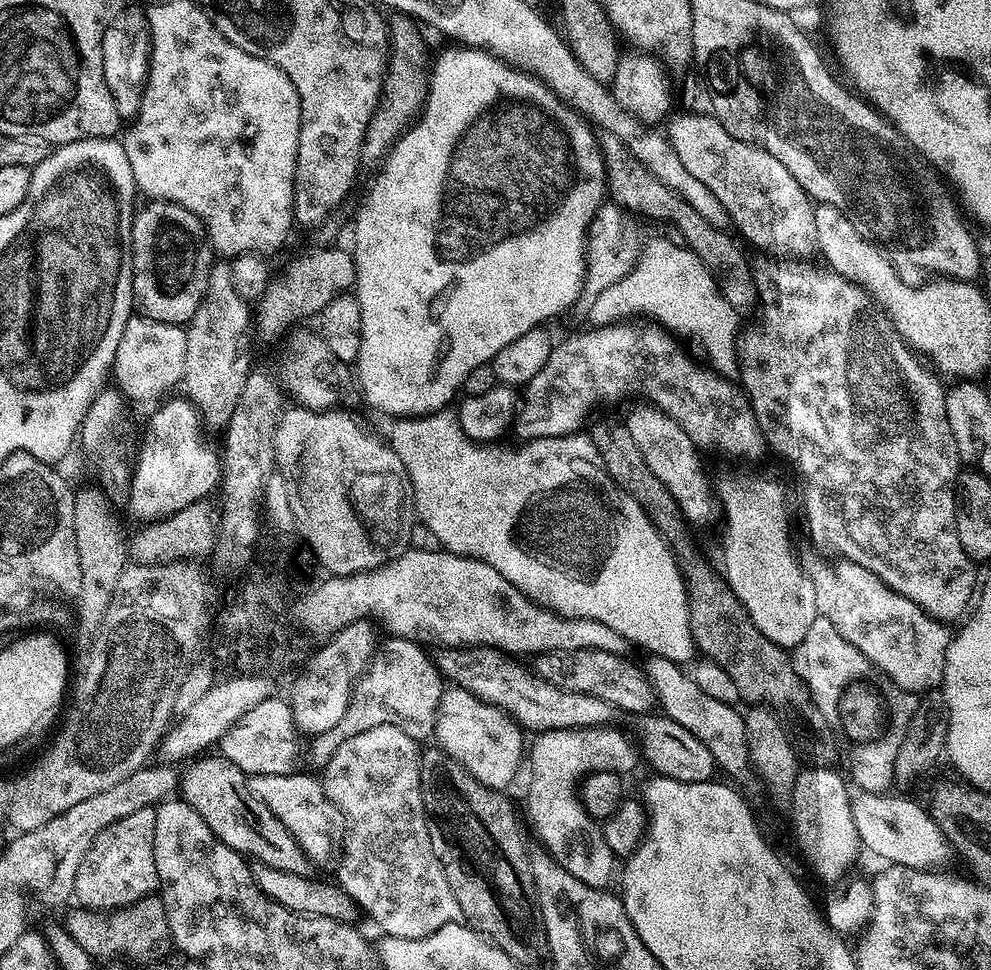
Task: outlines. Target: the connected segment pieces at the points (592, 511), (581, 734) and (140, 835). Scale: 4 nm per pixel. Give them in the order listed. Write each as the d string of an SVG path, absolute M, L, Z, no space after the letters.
M445 410L434 412L431 416L417 416L415 418L400 418L392 428L390 447L396 451L398 458L402 458L402 466L406 466L408 477L412 483L412 498L414 512L426 527L432 531L439 547L446 552L453 552L455 556L467 556L471 560L481 560L489 564L502 576L511 582L526 599L541 608L554 612L558 616L569 616L571 620L590 618L594 622L602 622L610 626L610 630L618 630L631 645L636 644L646 648L646 652L662 658L670 658L677 662L691 661L694 656L692 631L688 618L688 595L686 593L684 577L672 556L668 545L654 530L648 515L641 510L634 498L624 495L624 491L609 478L604 469L602 458L594 446L591 438L579 440L579 435L543 436L537 440L526 440L517 443L517 448L499 448L496 442L477 442L472 440L460 425L460 417L455 411Z
M614 726L602 728L563 728L553 732L541 732L531 741L530 751L526 756L526 772L528 768L528 814L540 834L543 849L556 859L567 872L574 874L586 886L607 889L612 880L612 871L618 868L617 857L612 855L610 846L606 846L603 827L584 809L580 801L579 787L582 779L590 772L603 769L605 766L618 766L621 773L627 774L638 764L638 748L631 739L628 740Z
M155 807L134 810L126 818L118 818L94 838L82 866L78 866L75 899L79 907L98 912L110 912L113 908L125 908L144 896L157 891L160 879L158 866L154 866L154 818Z

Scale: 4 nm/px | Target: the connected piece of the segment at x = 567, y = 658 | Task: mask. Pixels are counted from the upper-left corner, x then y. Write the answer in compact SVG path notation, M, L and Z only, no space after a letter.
M574 650L573 652L550 652L537 656L534 660L534 671L546 682L558 686L567 692L590 694L610 702L621 713L648 714L657 707L656 691L648 681L645 669L628 661L624 654L606 650Z

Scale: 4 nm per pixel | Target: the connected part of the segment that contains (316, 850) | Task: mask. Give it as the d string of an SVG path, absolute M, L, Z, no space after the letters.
M300 770L286 774L258 774L248 776L250 794L262 802L286 826L286 830L298 842L306 858L317 869L331 869L337 863L344 843L344 816L339 808L335 808L324 793L323 783L312 776L303 776Z

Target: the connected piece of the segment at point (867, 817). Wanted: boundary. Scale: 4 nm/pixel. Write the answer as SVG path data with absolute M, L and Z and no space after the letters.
M868 790L872 792L855 793L852 796L852 813L854 814L854 826L858 829L858 838L865 849L868 848L876 856L881 856L888 864L901 864L911 868L923 868L925 870L936 870L947 856L950 856L950 849L947 840L944 839L942 830L934 822L931 811L912 800L907 800L907 795L883 796L883 791Z

